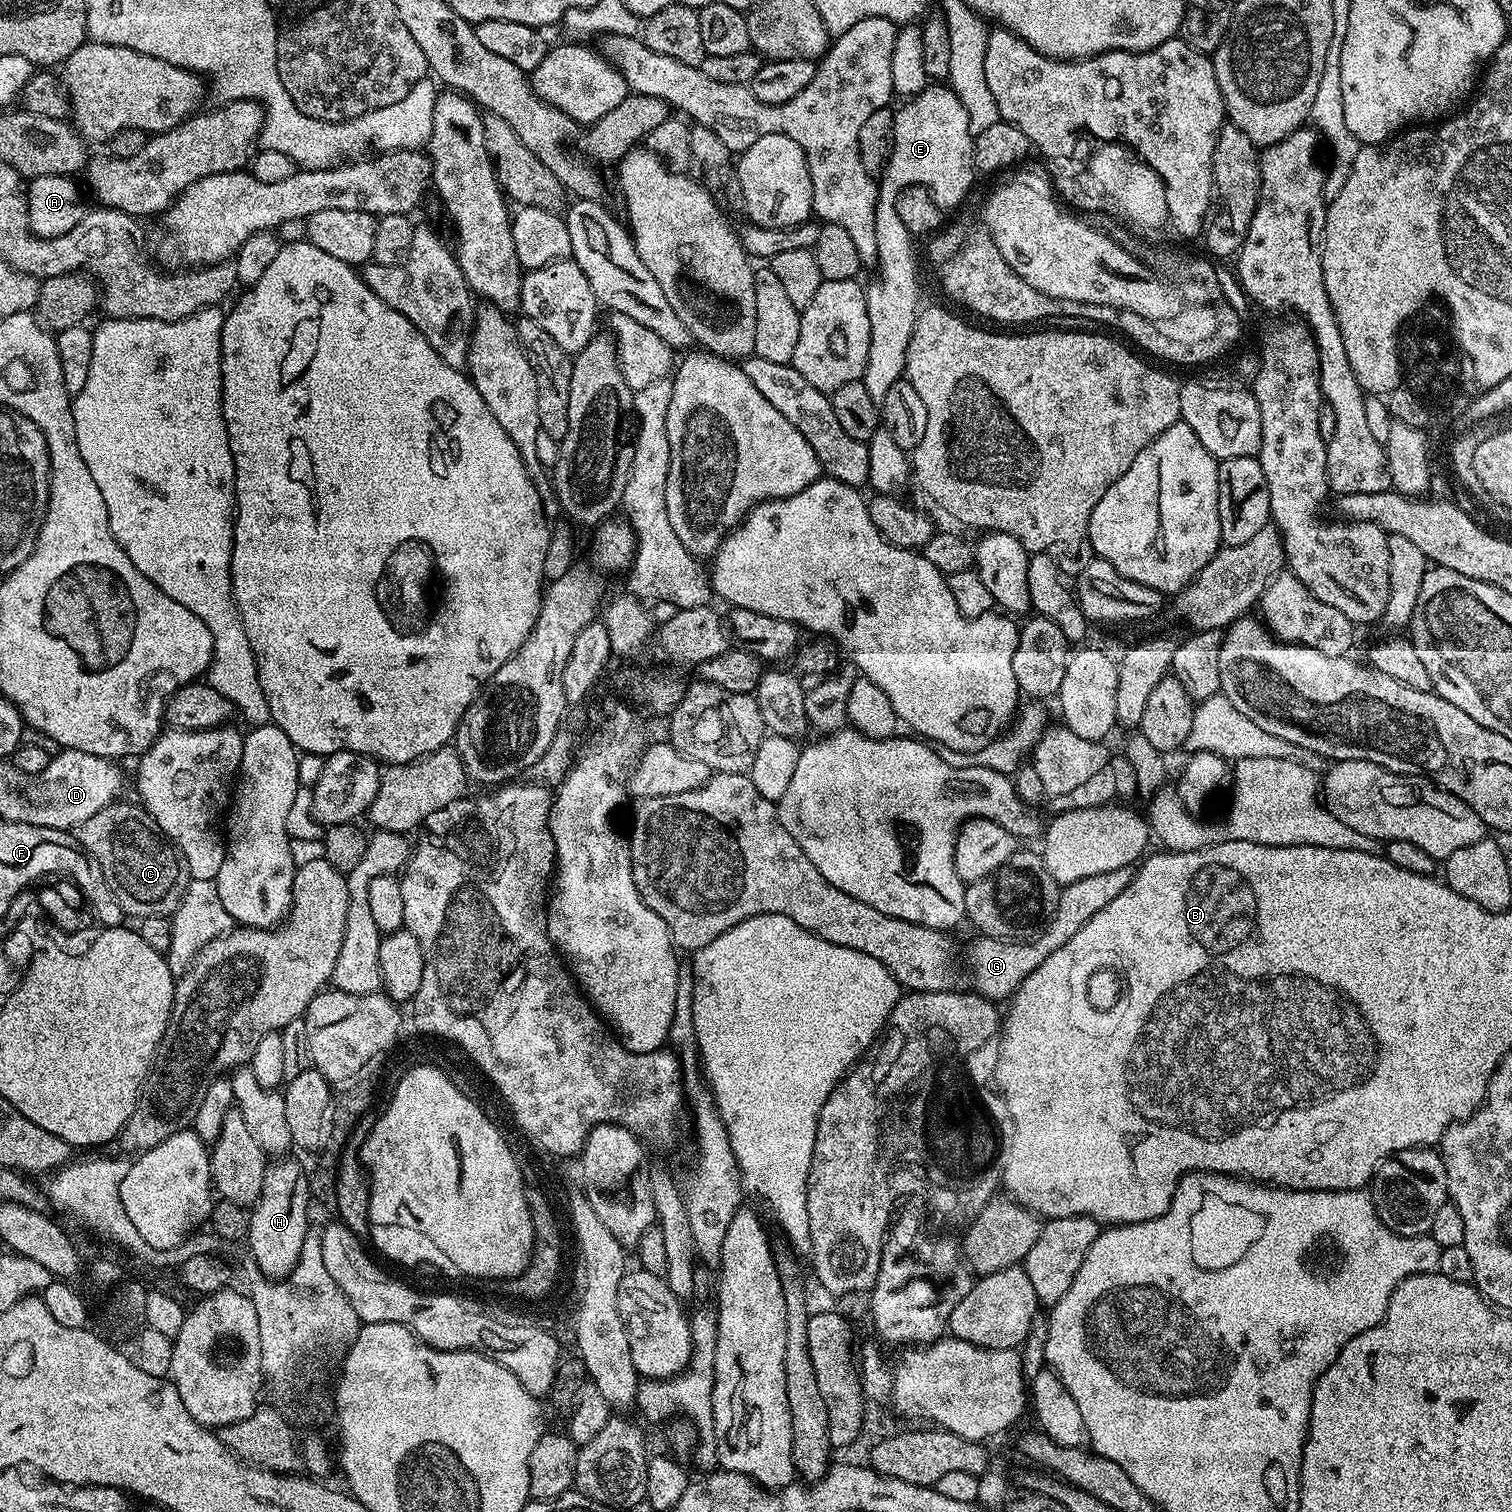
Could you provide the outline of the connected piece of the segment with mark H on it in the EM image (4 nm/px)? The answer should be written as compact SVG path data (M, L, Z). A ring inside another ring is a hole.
M276 1158L269 1163L262 1178L262 1194L251 1205L248 1217L246 1245L252 1251L255 1271L271 1281L291 1274L300 1258L303 1243L310 1233L308 1204L310 1205L310 1176L296 1160Z

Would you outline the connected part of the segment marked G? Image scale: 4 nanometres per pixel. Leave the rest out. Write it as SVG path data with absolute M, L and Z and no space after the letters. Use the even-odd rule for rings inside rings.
M1132 868L1110 870L1107 874L1094 874L1091 878L1080 878L1078 882L1063 885L1060 889L1058 906L1054 910L1052 920L1031 942L1013 942L1010 940L995 940L989 936L977 935L972 944L972 984L971 987L981 996L993 1002L1007 1001L1015 993L1025 978L1034 974L1054 950L1062 950L1102 906L1110 906L1126 886L1130 886L1134 872Z

